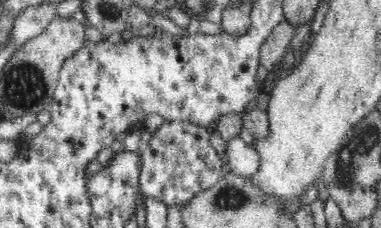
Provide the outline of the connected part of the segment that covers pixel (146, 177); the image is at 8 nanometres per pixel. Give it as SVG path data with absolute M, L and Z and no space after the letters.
M164 121L157 128L157 131L152 134L149 144L151 150L143 150L143 152L138 153L140 165L138 178L139 192L143 196L153 196L158 200L163 200L169 208L175 204L182 209L183 204L189 198L193 198L197 192L201 192L205 188L211 188L221 178L222 165L224 163L215 148L209 143L210 135L211 129L193 122Z

